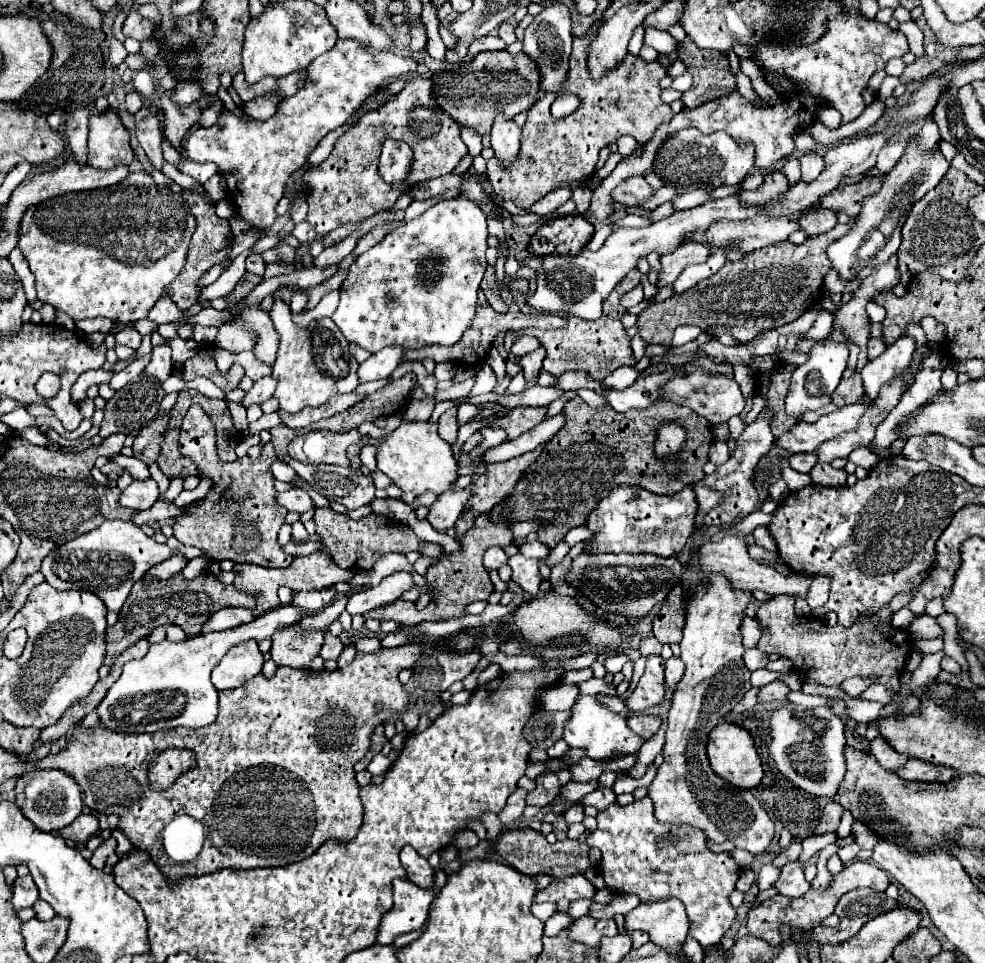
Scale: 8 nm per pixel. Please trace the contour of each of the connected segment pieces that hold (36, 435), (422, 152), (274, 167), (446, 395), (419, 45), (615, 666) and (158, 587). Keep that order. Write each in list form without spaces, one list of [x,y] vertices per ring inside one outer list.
[[[29,427],[28,429],[24,429],[20,436],[35,445],[46,447],[48,444],[48,437],[46,434],[43,434],[39,431],[39,427]]]
[[[430,77],[410,79],[392,101],[362,115],[360,121],[336,141],[326,161],[316,165],[310,173],[304,173],[304,181],[312,189],[308,197],[310,209],[306,221],[318,235],[346,223],[358,223],[382,209],[390,209],[404,193],[406,187],[386,185],[378,175],[378,155],[384,139],[400,139],[412,147],[414,165],[408,179],[410,183],[442,177],[454,171],[454,167],[462,161],[468,147],[460,139],[460,127],[454,119],[450,119],[450,115],[446,115],[446,111],[438,111],[432,87],[434,81]]]
[[[338,39],[330,51],[310,63],[304,85],[296,95],[280,101],[274,117],[268,121],[244,121],[224,111],[212,127],[189,134],[182,148],[196,163],[216,163],[218,173],[226,179],[228,197],[232,197],[236,213],[256,227],[268,227],[278,217],[276,205],[284,197],[288,179],[306,165],[318,141],[332,129],[344,125],[384,79],[410,71],[416,71],[412,57],[398,57],[390,51],[374,57],[358,41]]]
[[[470,377],[470,379],[466,379],[466,381],[456,383],[456,385],[454,385],[452,389],[448,389],[448,391],[440,391],[440,389],[438,389],[436,399],[438,399],[438,401],[444,401],[444,399],[458,399],[458,397],[466,397],[466,395],[470,393],[470,389],[474,387],[474,381],[476,381],[476,377]]]
[[[421,19],[416,21],[416,24],[410,28],[409,35],[411,37],[410,50],[417,52],[422,50],[427,43],[426,28]]]
[[[622,653],[622,655],[610,655],[610,657],[606,657],[604,667],[606,667],[606,671],[608,671],[608,673],[616,673],[616,671],[620,671],[620,669],[622,669],[622,665],[627,661],[628,655],[626,655],[626,653]]]
[[[202,573],[200,577],[192,581],[184,581],[180,575],[172,577],[170,581],[164,583],[154,583],[152,587],[142,587],[138,581],[132,587],[132,593],[128,595],[126,603],[122,605],[122,611],[118,613],[118,621],[106,629],[106,657],[104,665],[112,665],[114,657],[120,655],[124,649],[128,649],[132,643],[138,639],[146,637],[152,633],[152,629],[164,625],[164,623],[174,623],[180,625],[188,637],[194,637],[200,633],[202,623],[220,607],[248,607],[254,609],[254,597],[248,593],[238,591],[234,585],[224,585],[220,583],[212,573]]]

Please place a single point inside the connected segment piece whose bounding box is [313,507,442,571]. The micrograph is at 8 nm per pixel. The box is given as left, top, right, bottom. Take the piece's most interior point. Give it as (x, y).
(356, 545)

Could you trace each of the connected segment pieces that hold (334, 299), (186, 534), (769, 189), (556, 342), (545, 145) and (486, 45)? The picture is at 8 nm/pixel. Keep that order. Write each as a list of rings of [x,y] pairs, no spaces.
[[[332,291],[332,293],[324,295],[314,309],[306,311],[304,315],[292,315],[292,319],[294,319],[294,323],[308,325],[310,321],[316,321],[316,319],[320,319],[320,317],[332,317],[332,313],[336,311],[338,299],[340,299],[340,291]]]
[[[190,407],[190,411],[186,413],[186,419],[182,421],[182,429],[180,429],[180,453],[196,463],[196,467],[200,471],[198,477],[210,479],[212,487],[204,499],[198,499],[198,501],[186,505],[184,511],[178,517],[174,517],[174,523],[172,523],[174,537],[182,545],[194,545],[194,547],[204,549],[208,559],[220,559],[220,561],[230,559],[234,563],[256,563],[262,567],[288,567],[294,557],[286,555],[286,551],[278,543],[278,531],[280,531],[288,511],[284,507],[278,507],[278,501],[276,501],[274,475],[270,471],[270,465],[278,461],[278,457],[274,453],[274,445],[264,443],[262,455],[258,459],[250,459],[246,455],[244,459],[238,459],[236,463],[224,463],[218,459],[218,453],[216,453],[214,423],[206,415],[206,411],[202,411],[202,407]]]
[[[774,171],[764,177],[762,187],[758,187],[756,191],[742,191],[738,197],[740,197],[742,205],[764,205],[764,203],[774,201],[776,197],[784,195],[786,189],[788,189],[788,179],[784,177],[784,173]]]
[[[632,269],[626,275],[626,279],[622,279],[618,283],[618,287],[614,287],[614,291],[606,297],[604,307],[602,307],[602,317],[596,321],[582,321],[582,319],[574,319],[570,315],[568,325],[564,329],[537,330],[529,328],[515,332],[518,336],[533,336],[546,347],[546,371],[552,373],[554,377],[558,377],[566,371],[586,371],[586,375],[600,381],[606,375],[610,375],[612,371],[616,371],[618,367],[636,363],[632,349],[630,349],[630,339],[620,325],[620,317],[626,313],[626,309],[620,305],[620,297],[626,291],[634,289],[640,283],[640,277],[642,277],[642,273],[638,269]]]
[[[576,37],[572,45],[570,55],[570,71],[566,75],[566,83],[562,83],[562,91],[574,91],[582,99],[582,107],[574,111],[574,115],[568,115],[568,119],[554,119],[550,115],[550,103],[554,101],[554,95],[540,97],[530,109],[528,119],[522,127],[522,147],[518,153],[518,159],[510,167],[502,167],[498,159],[488,161],[488,181],[494,187],[494,193],[498,199],[506,201],[510,199],[520,209],[530,209],[538,199],[542,199],[546,193],[552,191],[552,187],[560,183],[578,183],[586,177],[590,177],[598,163],[598,153],[602,147],[608,147],[610,143],[616,143],[624,135],[632,135],[638,143],[646,143],[654,129],[660,123],[666,123],[672,119],[672,109],[660,99],[660,79],[666,77],[666,69],[658,61],[644,61],[640,55],[628,53],[624,61],[618,65],[616,71],[604,75],[600,81],[592,81],[588,67],[586,67],[586,47],[594,37]]]
[[[486,35],[482,39],[476,39],[472,45],[470,45],[470,55],[478,55],[482,51],[498,51],[498,49],[506,49],[506,43],[500,39],[500,37],[492,37],[492,35]]]

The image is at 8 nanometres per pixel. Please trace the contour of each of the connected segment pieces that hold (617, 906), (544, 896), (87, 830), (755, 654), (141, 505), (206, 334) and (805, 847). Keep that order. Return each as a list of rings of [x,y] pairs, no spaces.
[[[617,893],[614,895],[611,904],[601,911],[589,911],[588,915],[592,915],[592,917],[598,920],[614,918],[617,914],[626,915],[626,913],[637,907],[640,902],[641,900],[635,895]]]
[[[574,875],[568,877],[564,881],[552,881],[546,889],[538,891],[534,901],[536,903],[544,903],[544,901],[552,901],[558,903],[560,899],[568,899],[568,901],[576,901],[576,899],[592,899],[596,893],[596,887],[584,877],[584,875]]]
[[[82,813],[78,819],[74,819],[74,823],[70,823],[68,827],[60,829],[58,835],[64,839],[74,839],[74,841],[88,841],[92,835],[98,833],[98,819],[90,813]]]
[[[756,647],[744,651],[744,663],[746,663],[746,667],[748,667],[750,671],[756,671],[756,669],[766,667],[768,661],[770,661],[770,659],[768,659],[768,653],[764,653],[764,651],[756,649]]]
[[[134,479],[120,495],[120,505],[124,507],[130,507],[130,509],[148,509],[156,499],[158,499],[160,491],[158,491],[158,485],[154,479],[144,479],[144,481],[138,481]]]
[[[193,326],[193,338],[200,345],[203,343],[214,343],[218,335],[218,327]]]
[[[830,833],[830,835],[814,835],[810,839],[806,839],[802,843],[802,853],[800,853],[800,861],[808,861],[810,857],[814,857],[824,845],[828,843],[834,843],[836,841],[836,833]]]

